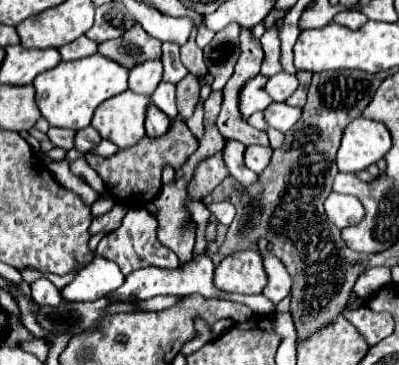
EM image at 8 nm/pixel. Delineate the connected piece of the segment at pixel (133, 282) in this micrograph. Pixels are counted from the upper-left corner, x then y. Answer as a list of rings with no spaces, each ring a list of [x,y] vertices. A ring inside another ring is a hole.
[[[207,251],[203,253],[193,253],[191,259],[175,269],[161,269],[161,267],[143,267],[143,269],[135,269],[131,275],[125,277],[125,285],[121,285],[121,289],[117,289],[113,295],[109,297],[137,297],[137,299],[151,299],[155,295],[193,295],[199,293],[205,299],[229,299],[229,301],[237,301],[247,305],[249,309],[253,309],[255,313],[271,313],[275,309],[275,305],[263,297],[263,295],[235,295],[235,293],[225,293],[219,291],[213,285],[213,261],[209,257]]]

